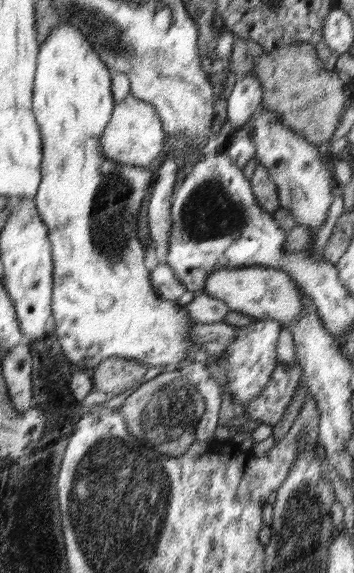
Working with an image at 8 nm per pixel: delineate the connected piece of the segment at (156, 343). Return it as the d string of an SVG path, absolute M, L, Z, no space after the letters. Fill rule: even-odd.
M60 23L49 34L49 37L40 45L36 59L35 83L32 89L32 111L38 123L41 139L43 142L43 157L41 162L41 181L37 193L33 197L37 213L48 227L49 241L52 249L52 331L59 339L63 353L70 363L75 365L79 371L91 371L95 366L111 357L135 360L139 364L147 364L149 367L167 365L166 369L178 367L181 361L188 357L187 352L193 346L189 341L189 328L196 323L189 319L189 313L185 313L185 307L178 306L175 302L158 296L154 292L151 283L150 270L145 266L145 250L137 236L137 215L139 208L146 204L151 192L153 179L155 178L153 168L142 168L131 164L122 164L115 160L106 158L100 148L100 135L106 130L111 113L114 108L114 97L112 96L112 75L107 66L100 61L99 56L93 51L90 41L70 23Z

